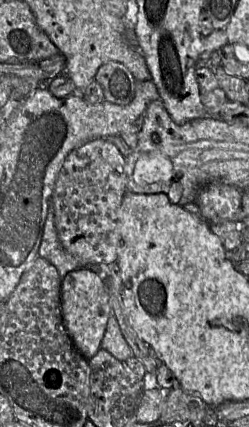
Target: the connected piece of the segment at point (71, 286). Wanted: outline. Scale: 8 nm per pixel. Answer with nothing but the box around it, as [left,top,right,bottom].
[61,268,112,360]

